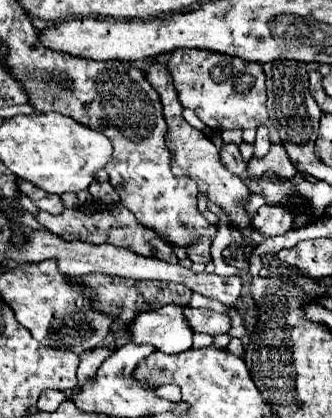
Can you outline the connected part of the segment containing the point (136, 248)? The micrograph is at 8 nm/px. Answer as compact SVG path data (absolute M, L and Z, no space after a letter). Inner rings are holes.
M92 202L80 208L72 208L72 210L64 210L60 216L52 216L48 212L40 212L36 216L36 220L50 230L52 234L64 238L64 240L82 240L82 242L90 242L90 244L114 244L114 246L122 246L130 252L136 252L140 256L152 256L152 258L162 258L162 260L170 260L170 254L174 254L174 248L168 246L166 240L162 240L158 234L152 234L148 228L142 228L142 224L138 224L138 220L134 218L134 214L124 208L122 204L100 204L100 202Z

